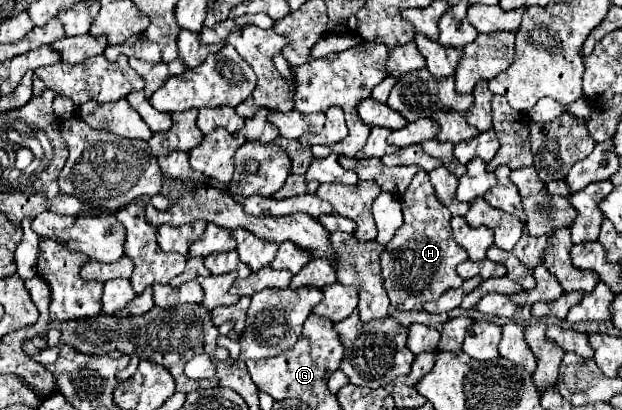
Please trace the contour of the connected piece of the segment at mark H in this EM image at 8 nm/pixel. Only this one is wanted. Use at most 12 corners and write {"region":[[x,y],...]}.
{"region":[[426,171],[380,255],[390,303],[420,309],[462,285],[468,253]]}

